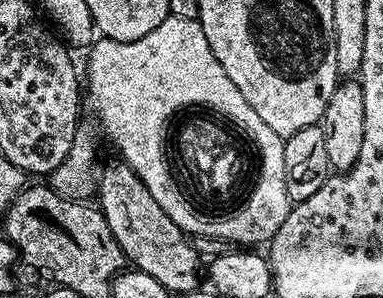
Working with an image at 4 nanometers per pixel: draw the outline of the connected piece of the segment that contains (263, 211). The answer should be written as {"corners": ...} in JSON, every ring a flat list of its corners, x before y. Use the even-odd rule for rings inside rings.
{"corners":[[167,17,150,35,142,35,142,39,133,41,109,41,100,39,91,46,92,62,88,65,88,81,86,77,86,105,96,112,96,117,100,120,100,125,104,128,104,133,116,144,116,149,121,153,123,164,130,168,142,179,146,191,154,195,158,207,174,219,174,223,185,234,198,237,217,237,220,242,237,241,240,247,256,247,256,244,267,243,282,227,290,208,290,202,286,195,286,175,284,174,284,160,282,151,284,150,285,138,278,136,266,123,262,123,262,118,250,103,246,103,246,98,242,96,242,91,230,83,230,75,222,71,222,63,214,59,214,51,210,51,210,43,206,43,206,35,202,31,199,21,190,19,178,19,177,17],[184,101,212,101,212,105,224,109,224,113,232,113,240,125,248,125,252,133,256,133,256,141,260,141,260,149,264,149,264,181,260,181,260,189,256,189,256,197,252,197,252,205,240,213,240,217,232,217,232,221,224,221,217,225,203,225,196,222,196,216,188,213,188,205,183,205,179,195,172,190,172,181,168,181,168,173,164,173,164,161,160,161,160,129,164,126,164,117,168,117,171,109,176,109]]}

